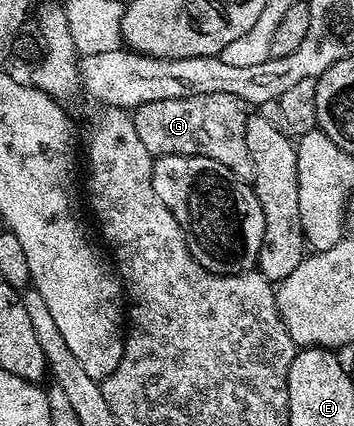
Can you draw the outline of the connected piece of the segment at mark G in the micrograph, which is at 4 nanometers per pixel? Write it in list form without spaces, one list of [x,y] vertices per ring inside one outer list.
[[[202,94],[185,100],[157,100],[134,111],[133,121],[141,144],[149,148],[152,156],[161,154],[196,154],[202,158],[225,164],[236,176],[254,175],[249,144],[245,144],[248,107],[237,96],[228,94]]]

